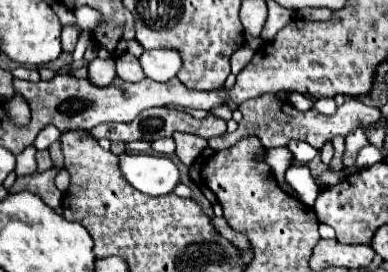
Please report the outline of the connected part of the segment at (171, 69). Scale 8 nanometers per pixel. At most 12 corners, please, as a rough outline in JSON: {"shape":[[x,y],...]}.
{"shape":[[171,49],[143,51],[139,63],[145,77],[169,81],[181,59]]}

